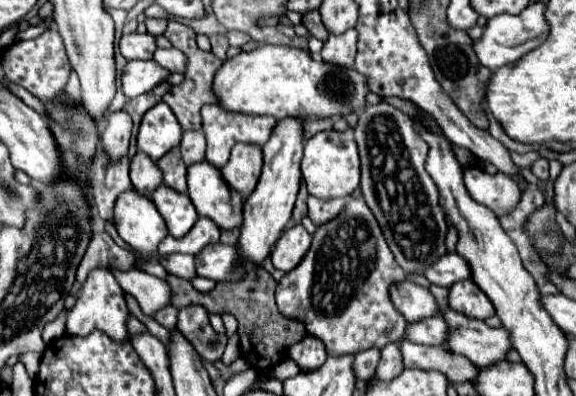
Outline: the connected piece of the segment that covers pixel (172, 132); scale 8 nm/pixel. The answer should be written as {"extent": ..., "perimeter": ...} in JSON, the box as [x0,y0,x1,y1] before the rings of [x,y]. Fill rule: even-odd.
{"extent":[137,102,183,162],"perimeter":[[[161,102],[143,116],[143,122],[137,134],[137,148],[145,152],[153,162],[157,162],[171,148],[179,146],[181,134],[183,130],[175,114],[171,112],[169,106]]]}

